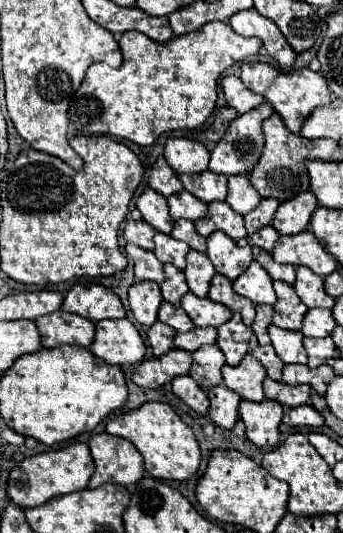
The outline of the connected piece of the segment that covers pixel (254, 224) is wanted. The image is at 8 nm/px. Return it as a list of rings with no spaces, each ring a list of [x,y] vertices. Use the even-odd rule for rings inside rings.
[[[264,198],[264,200],[258,204],[258,208],[254,208],[252,212],[248,212],[248,214],[244,216],[244,222],[246,222],[246,230],[248,230],[248,234],[254,234],[254,232],[258,232],[262,226],[268,226],[268,224],[272,222],[274,212],[276,212],[278,206],[280,206],[278,200]]]

